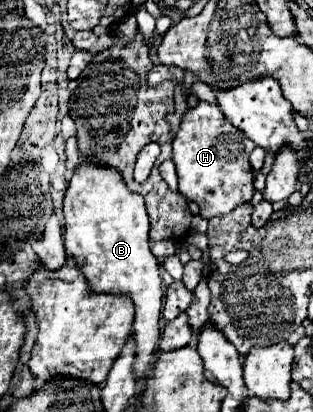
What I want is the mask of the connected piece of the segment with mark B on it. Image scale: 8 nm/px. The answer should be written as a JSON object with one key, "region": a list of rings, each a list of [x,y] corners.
{"region":[[[79,164],[69,180],[65,198],[63,198],[63,216],[65,216],[65,248],[69,256],[75,256],[79,268],[83,270],[93,292],[111,292],[127,294],[135,304],[135,322],[133,336],[137,340],[137,360],[135,372],[137,378],[145,378],[147,370],[153,364],[153,352],[157,350],[159,340],[159,316],[163,308],[163,284],[159,278],[157,258],[149,248],[149,220],[143,196],[131,192],[121,176],[121,172],[107,164]]]}

